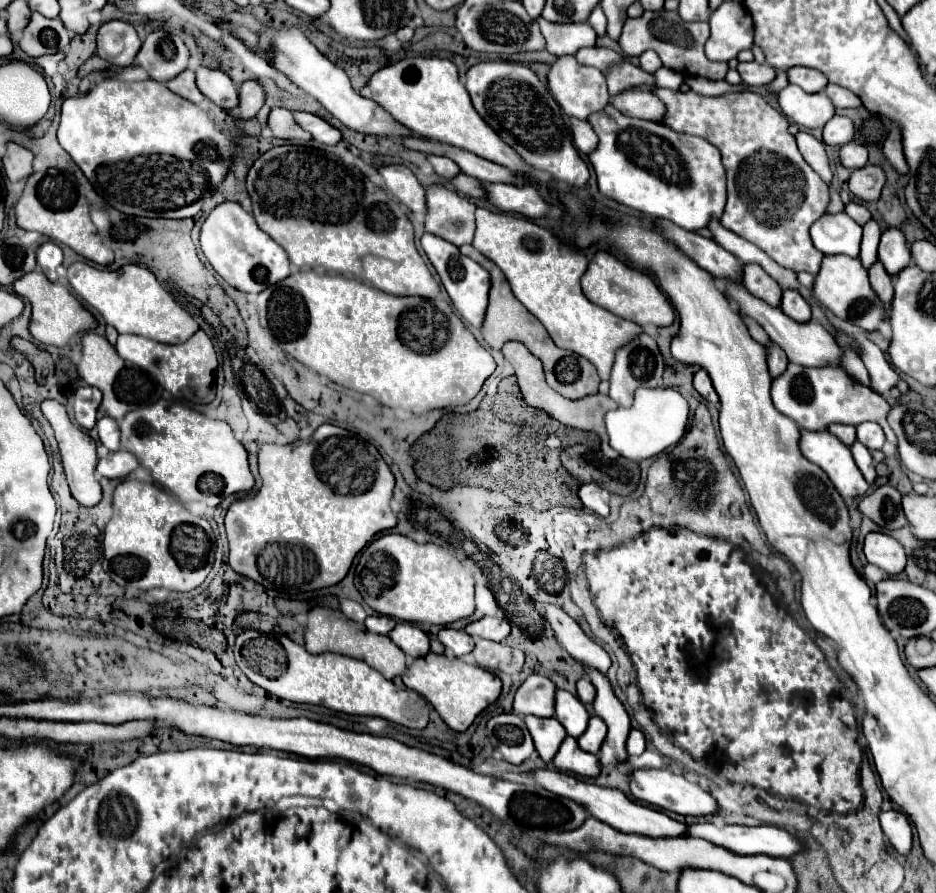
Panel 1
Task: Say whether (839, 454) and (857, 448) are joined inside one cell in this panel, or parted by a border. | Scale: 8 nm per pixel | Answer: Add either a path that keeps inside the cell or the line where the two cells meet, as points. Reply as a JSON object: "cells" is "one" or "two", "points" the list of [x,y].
{"cells":"two","points":[[850,447],[855,464],[859,467],[867,484],[870,485]]}

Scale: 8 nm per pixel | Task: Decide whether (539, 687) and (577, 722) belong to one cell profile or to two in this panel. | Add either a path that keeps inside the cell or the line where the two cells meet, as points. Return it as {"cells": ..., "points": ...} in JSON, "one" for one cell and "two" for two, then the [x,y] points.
{"cells":"two","points":[[553,717],[555,705],[555,692],[558,689]]}

